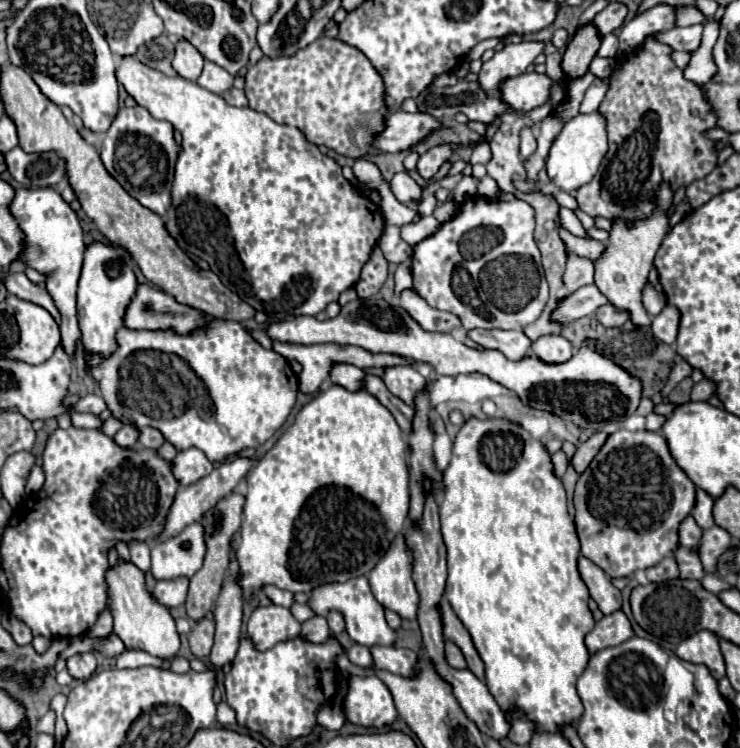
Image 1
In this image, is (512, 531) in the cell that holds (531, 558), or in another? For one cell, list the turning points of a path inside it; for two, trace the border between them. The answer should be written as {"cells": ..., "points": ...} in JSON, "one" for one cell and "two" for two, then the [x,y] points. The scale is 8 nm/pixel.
{"cells":"one","points":[[528,567],[517,570]]}

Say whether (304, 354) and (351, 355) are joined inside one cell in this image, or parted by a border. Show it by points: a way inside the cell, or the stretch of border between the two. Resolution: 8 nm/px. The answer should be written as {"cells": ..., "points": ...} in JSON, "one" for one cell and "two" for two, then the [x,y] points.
{"cells":"one","points":[[327,353]]}

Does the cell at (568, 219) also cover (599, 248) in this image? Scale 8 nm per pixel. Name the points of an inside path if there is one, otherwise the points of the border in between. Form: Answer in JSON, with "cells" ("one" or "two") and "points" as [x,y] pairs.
{"cells":"two","points":[[562,230],[567,230],[569,231],[569,233],[575,235],[575,237],[581,237],[581,239],[590,239]]}

